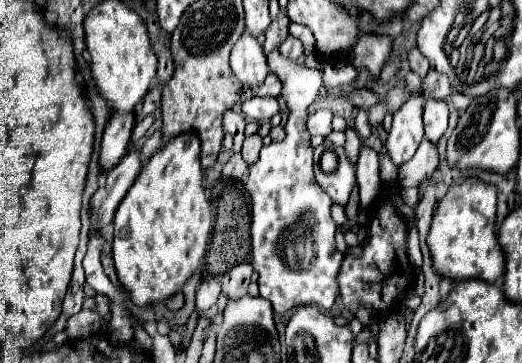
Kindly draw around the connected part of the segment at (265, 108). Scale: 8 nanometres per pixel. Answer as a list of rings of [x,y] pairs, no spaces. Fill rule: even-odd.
[[[252,97],[244,101],[242,111],[246,117],[256,121],[268,121],[278,113],[278,99],[276,97]]]

